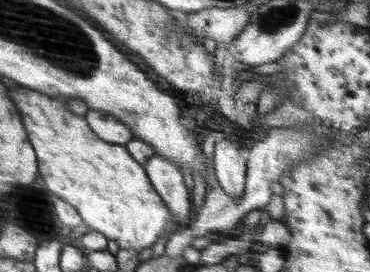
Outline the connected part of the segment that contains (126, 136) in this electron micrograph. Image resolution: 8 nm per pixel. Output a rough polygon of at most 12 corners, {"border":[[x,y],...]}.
{"border":[[89,110],[85,120],[102,140],[125,145],[132,131],[108,113]]}

